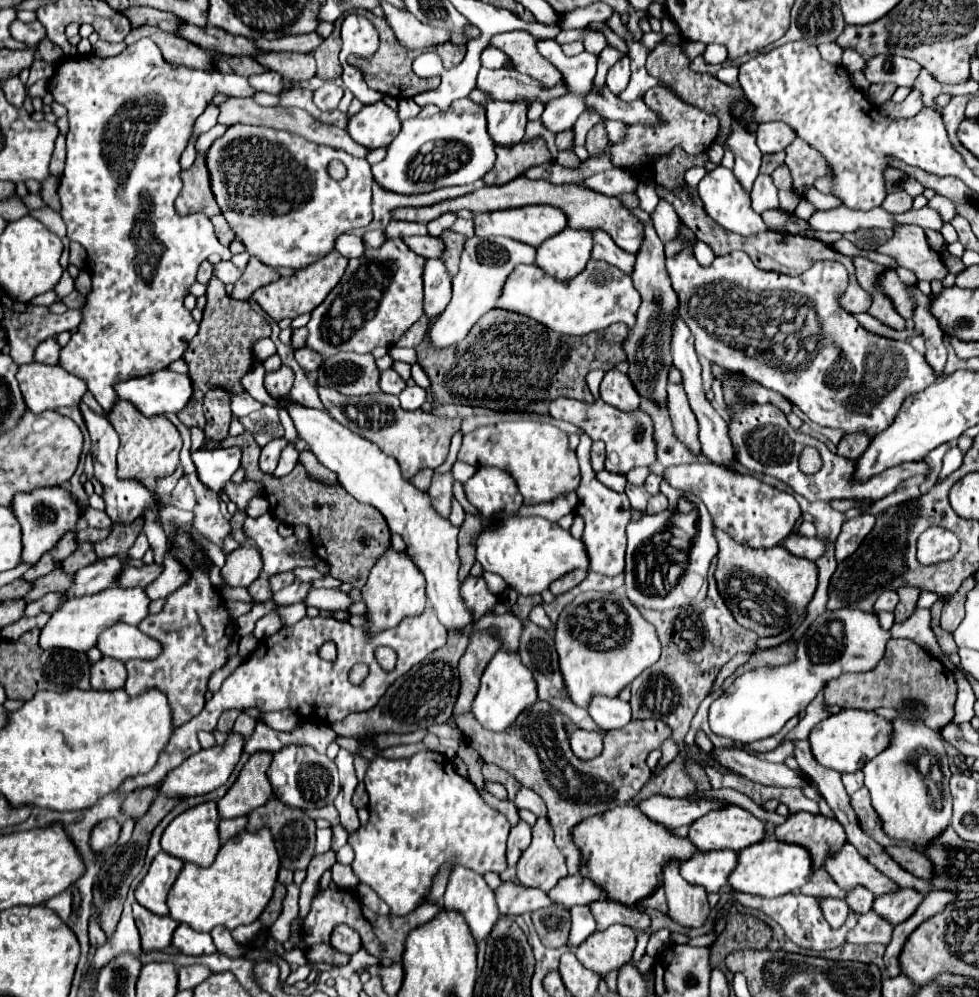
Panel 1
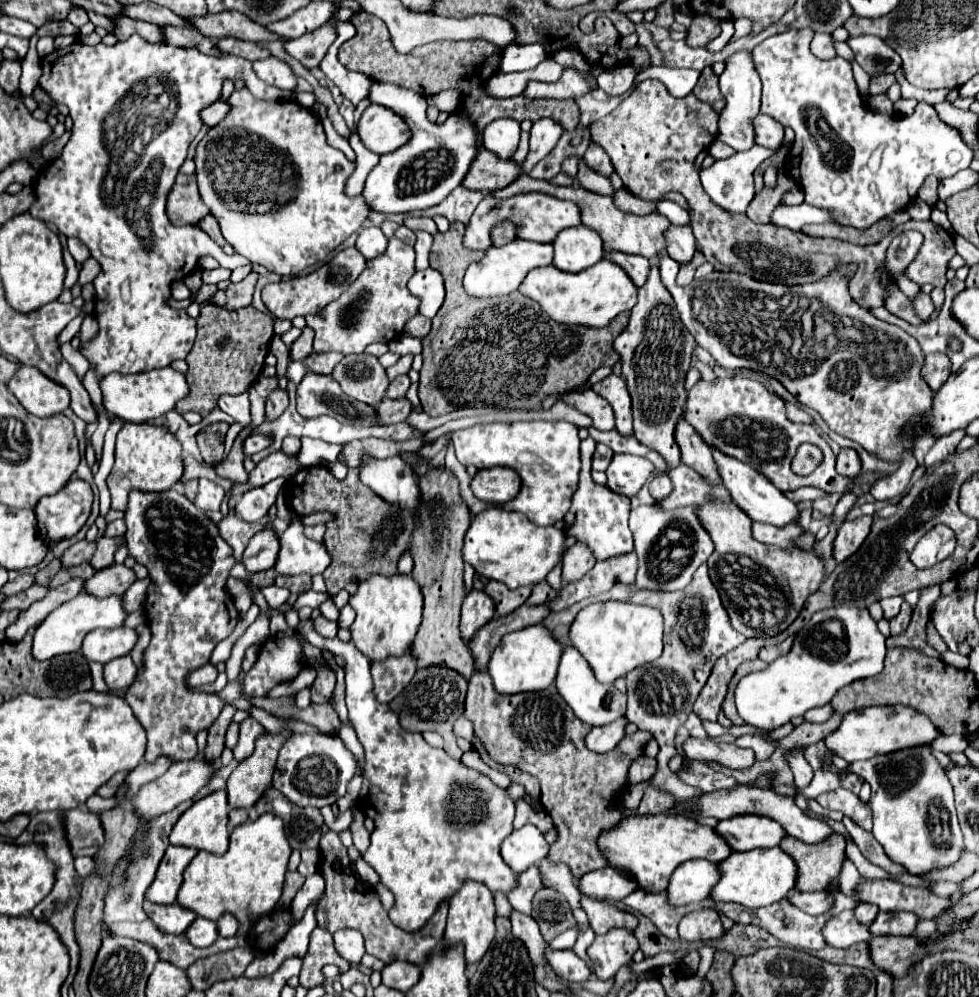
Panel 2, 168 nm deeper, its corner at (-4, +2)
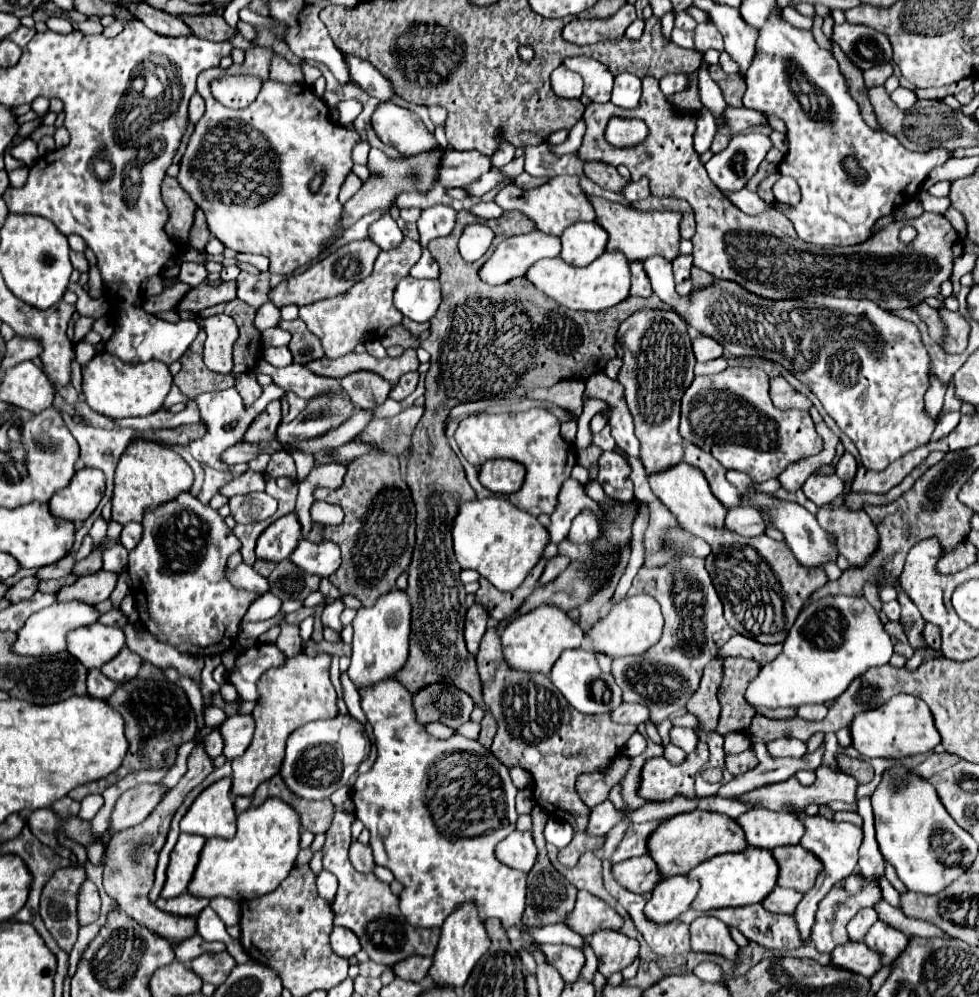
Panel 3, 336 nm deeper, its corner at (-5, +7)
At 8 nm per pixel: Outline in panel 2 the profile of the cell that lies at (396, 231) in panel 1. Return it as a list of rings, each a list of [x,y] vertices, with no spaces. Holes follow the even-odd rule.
[[[414,230],[414,234],[416,234],[416,246],[418,246],[416,270],[424,270],[424,268],[428,268],[428,252],[432,246],[432,234],[428,234],[424,230]]]

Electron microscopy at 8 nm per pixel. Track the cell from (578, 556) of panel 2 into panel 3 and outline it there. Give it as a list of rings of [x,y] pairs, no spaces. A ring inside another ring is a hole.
[[[581,511],[579,517],[575,517],[571,531],[569,531],[569,541],[573,543],[593,543],[599,537],[599,523],[595,521],[595,515],[591,511]]]

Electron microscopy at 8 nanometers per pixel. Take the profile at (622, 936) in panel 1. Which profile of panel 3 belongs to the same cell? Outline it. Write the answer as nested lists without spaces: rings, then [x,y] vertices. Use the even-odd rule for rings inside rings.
[[[597,931],[589,941],[599,961],[599,973],[611,977],[613,973],[631,965],[639,955],[639,943],[621,935],[619,931]]]

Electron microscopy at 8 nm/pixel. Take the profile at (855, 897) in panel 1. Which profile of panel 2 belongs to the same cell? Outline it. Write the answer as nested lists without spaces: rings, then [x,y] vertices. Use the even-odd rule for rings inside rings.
[[[860,902],[854,910],[856,918],[862,922],[862,924],[872,924],[876,914],[878,914],[878,908],[874,908],[874,904],[866,904],[866,902]]]

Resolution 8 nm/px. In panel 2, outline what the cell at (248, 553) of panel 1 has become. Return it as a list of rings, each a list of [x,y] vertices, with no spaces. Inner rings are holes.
[[[262,530],[254,534],[242,554],[242,564],[248,574],[252,572],[264,572],[274,566],[278,556],[278,536],[274,530]]]

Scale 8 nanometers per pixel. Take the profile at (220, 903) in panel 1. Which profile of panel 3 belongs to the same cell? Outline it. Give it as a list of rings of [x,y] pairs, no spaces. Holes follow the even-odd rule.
[[[267,799],[259,807],[249,807],[237,817],[237,833],[233,839],[209,839],[201,851],[201,859],[197,871],[189,883],[189,893],[197,897],[231,897],[231,899],[253,899],[275,891],[283,879],[287,879],[289,871],[295,865],[299,853],[301,839],[301,823],[299,815],[289,803],[281,799]]]

